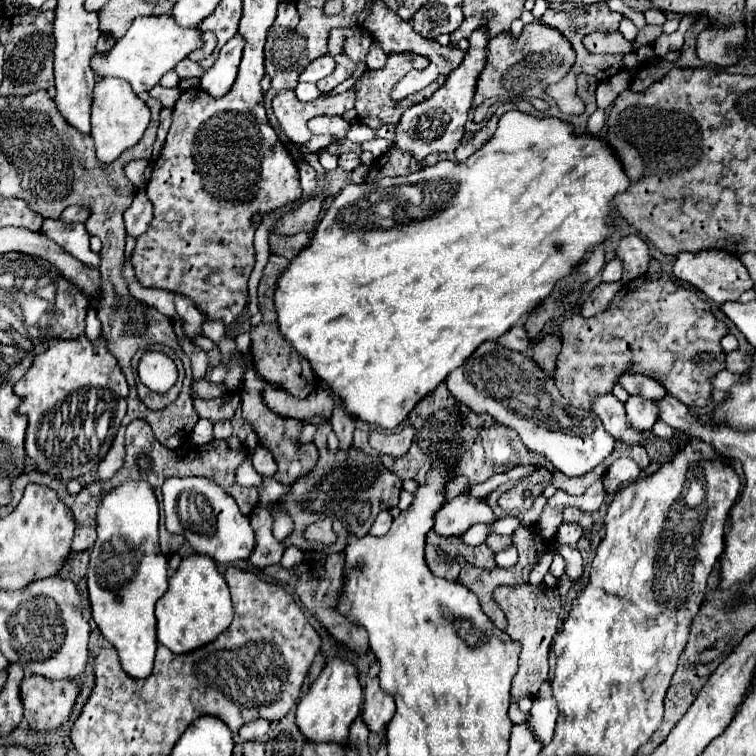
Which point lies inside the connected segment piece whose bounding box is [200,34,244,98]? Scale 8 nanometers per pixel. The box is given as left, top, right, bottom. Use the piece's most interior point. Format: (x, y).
(217, 81)

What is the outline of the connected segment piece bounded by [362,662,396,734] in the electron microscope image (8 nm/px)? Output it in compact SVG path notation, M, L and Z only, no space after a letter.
M378 662L370 666L368 678L366 678L366 688L364 688L364 704L362 704L362 720L368 726L370 732L378 734L386 728L386 724L392 720L396 704L390 694L380 690L378 682Z

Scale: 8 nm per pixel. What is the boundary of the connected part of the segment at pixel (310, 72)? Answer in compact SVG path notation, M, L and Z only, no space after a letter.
M324 54L306 66L306 70L300 76L300 82L318 82L326 78L334 68L336 68L336 62L332 60L332 56Z

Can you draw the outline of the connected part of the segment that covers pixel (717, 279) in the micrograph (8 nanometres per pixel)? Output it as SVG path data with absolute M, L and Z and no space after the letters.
M684 252L684 254L678 254L678 260L674 262L672 270L676 278L696 286L698 290L702 290L708 298L712 298L718 304L738 300L740 294L754 288L754 280L750 278L748 270L730 252L698 252L696 256L692 256L692 252Z

